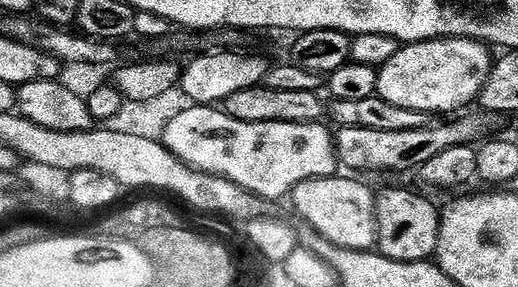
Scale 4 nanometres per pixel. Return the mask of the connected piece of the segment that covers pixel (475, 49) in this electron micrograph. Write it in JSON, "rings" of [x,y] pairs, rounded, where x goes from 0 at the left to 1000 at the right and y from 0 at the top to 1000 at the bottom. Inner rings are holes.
{"rings":[[[832,136],[774,160],[759,206],[732,237],[728,334],[776,380],[836,394],[888,387],[917,362],[950,251],[954,192],[911,136]]]}

